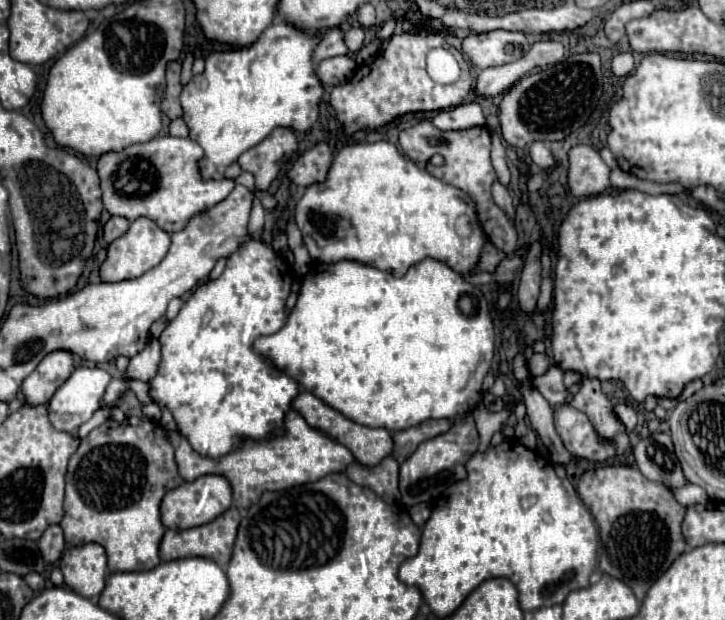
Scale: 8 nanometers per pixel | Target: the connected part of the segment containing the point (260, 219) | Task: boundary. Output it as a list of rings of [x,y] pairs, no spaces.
[[[258,199],[254,201],[254,209],[252,209],[252,217],[250,217],[250,223],[248,223],[248,225],[250,225],[250,227],[248,227],[250,235],[256,237],[256,239],[260,239],[262,229],[264,229],[264,209],[262,209],[262,205],[258,203]]]

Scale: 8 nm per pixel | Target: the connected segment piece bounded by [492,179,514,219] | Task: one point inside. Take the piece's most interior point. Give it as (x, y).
(500, 193)

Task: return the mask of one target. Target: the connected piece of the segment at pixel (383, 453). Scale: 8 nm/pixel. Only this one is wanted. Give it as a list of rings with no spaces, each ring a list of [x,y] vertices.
[[[300,391],[300,395],[294,399],[292,407],[306,419],[306,423],[310,423],[310,427],[322,431],[324,435],[332,437],[334,441],[342,443],[344,447],[350,447],[350,451],[352,451],[352,455],[356,457],[358,463],[374,467],[384,457],[388,457],[392,453],[392,449],[394,449],[394,441],[392,441],[390,431],[386,431],[386,429],[374,429],[374,427],[366,427],[366,425],[354,423],[352,419],[344,417],[340,411],[332,409],[330,405],[326,405],[322,399],[318,399],[316,395],[312,395],[310,391]]]

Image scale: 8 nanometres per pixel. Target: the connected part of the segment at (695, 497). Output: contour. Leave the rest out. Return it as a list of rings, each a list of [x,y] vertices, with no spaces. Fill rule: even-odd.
[[[686,483],[686,485],[678,487],[678,489],[672,489],[672,493],[674,493],[674,497],[676,497],[676,501],[680,505],[706,503],[706,499],[708,499],[706,491],[702,487],[698,487],[698,485],[692,485],[692,483]]]

